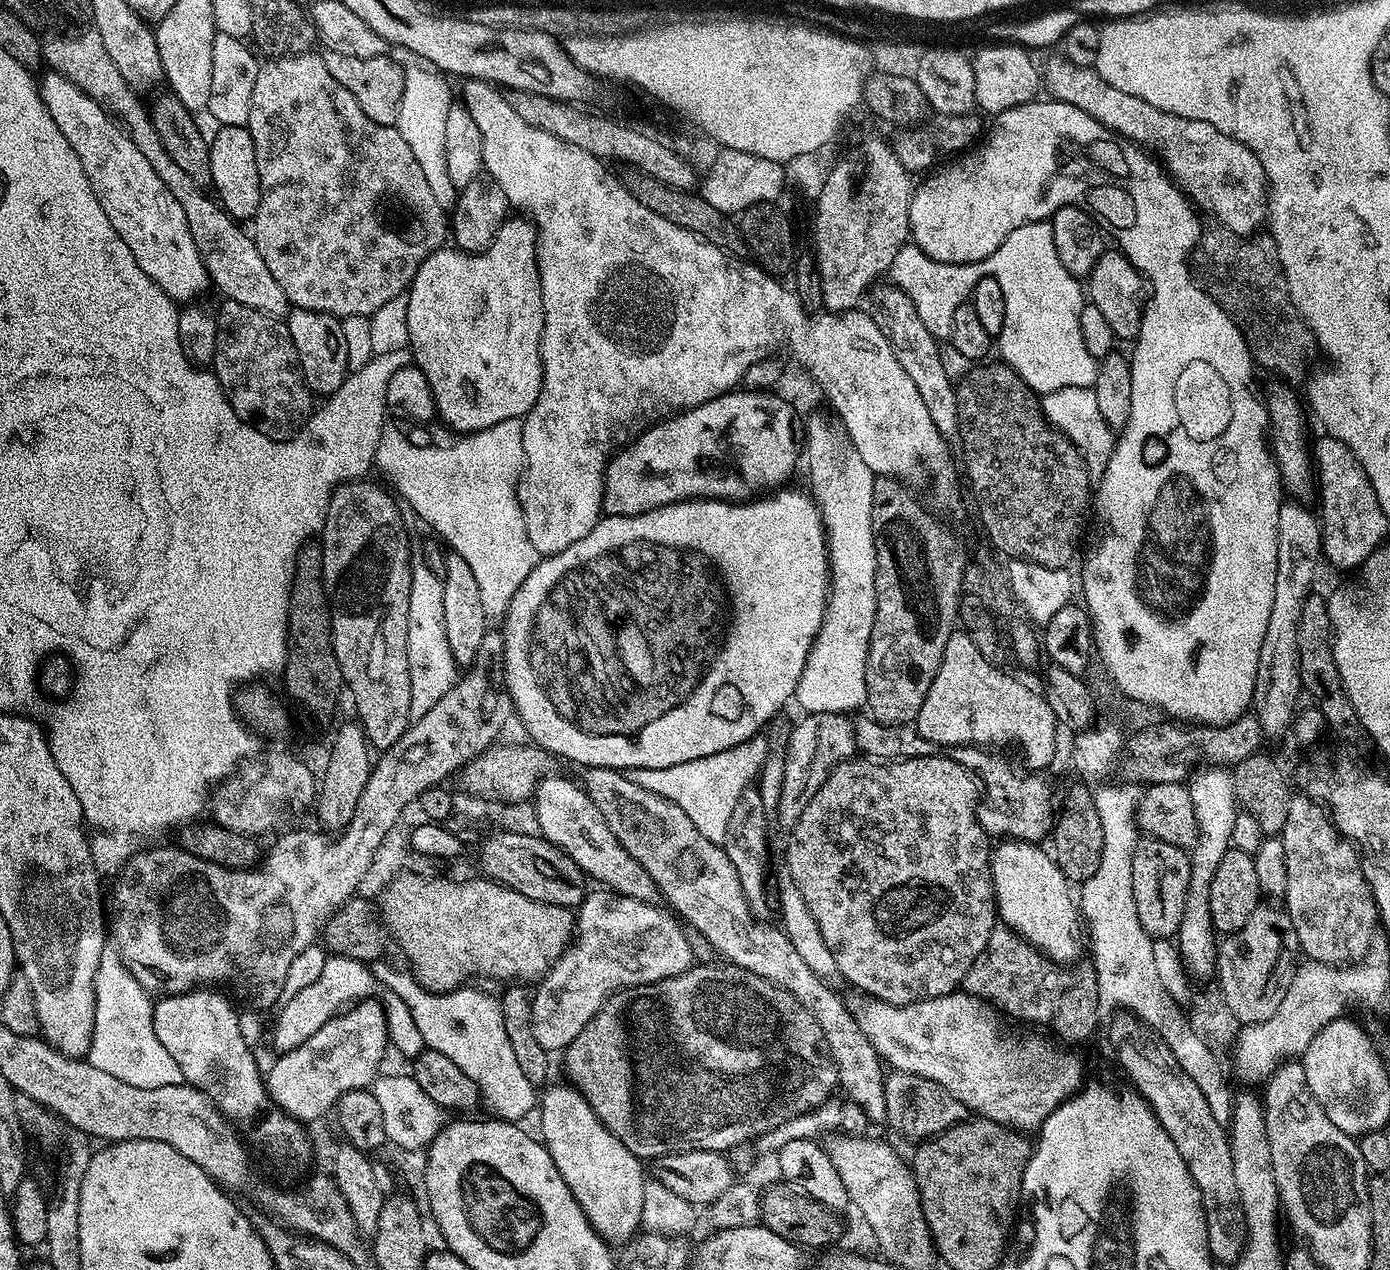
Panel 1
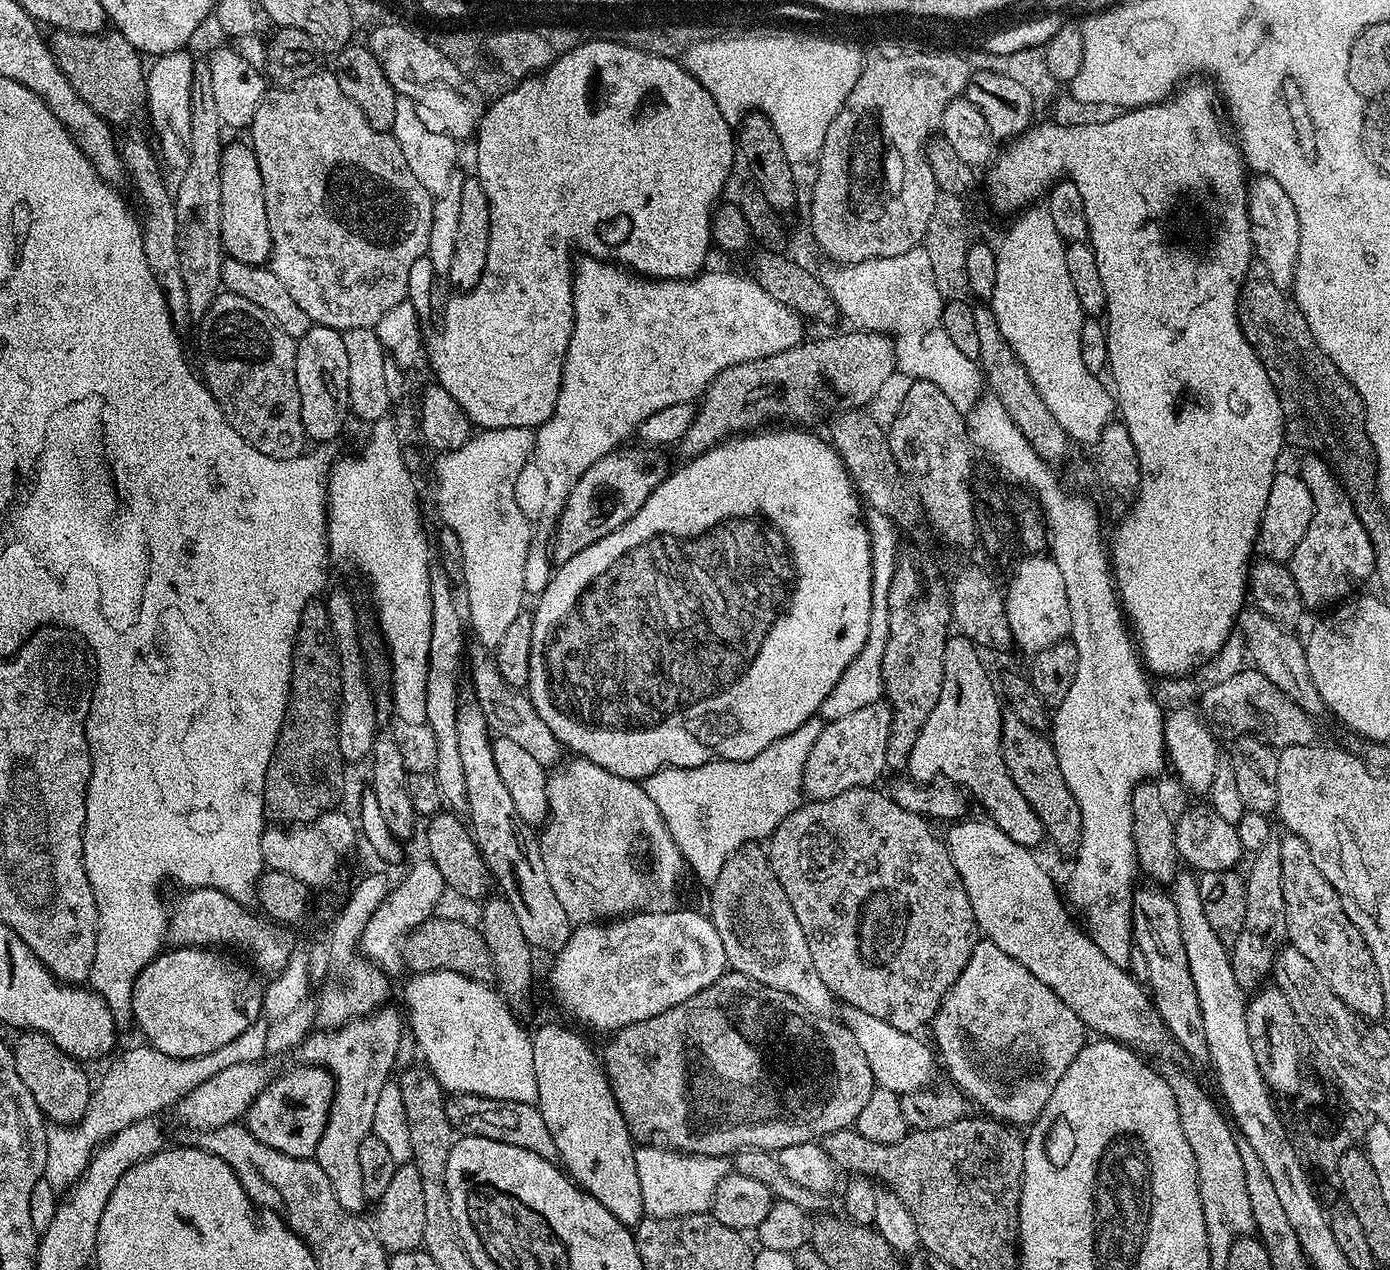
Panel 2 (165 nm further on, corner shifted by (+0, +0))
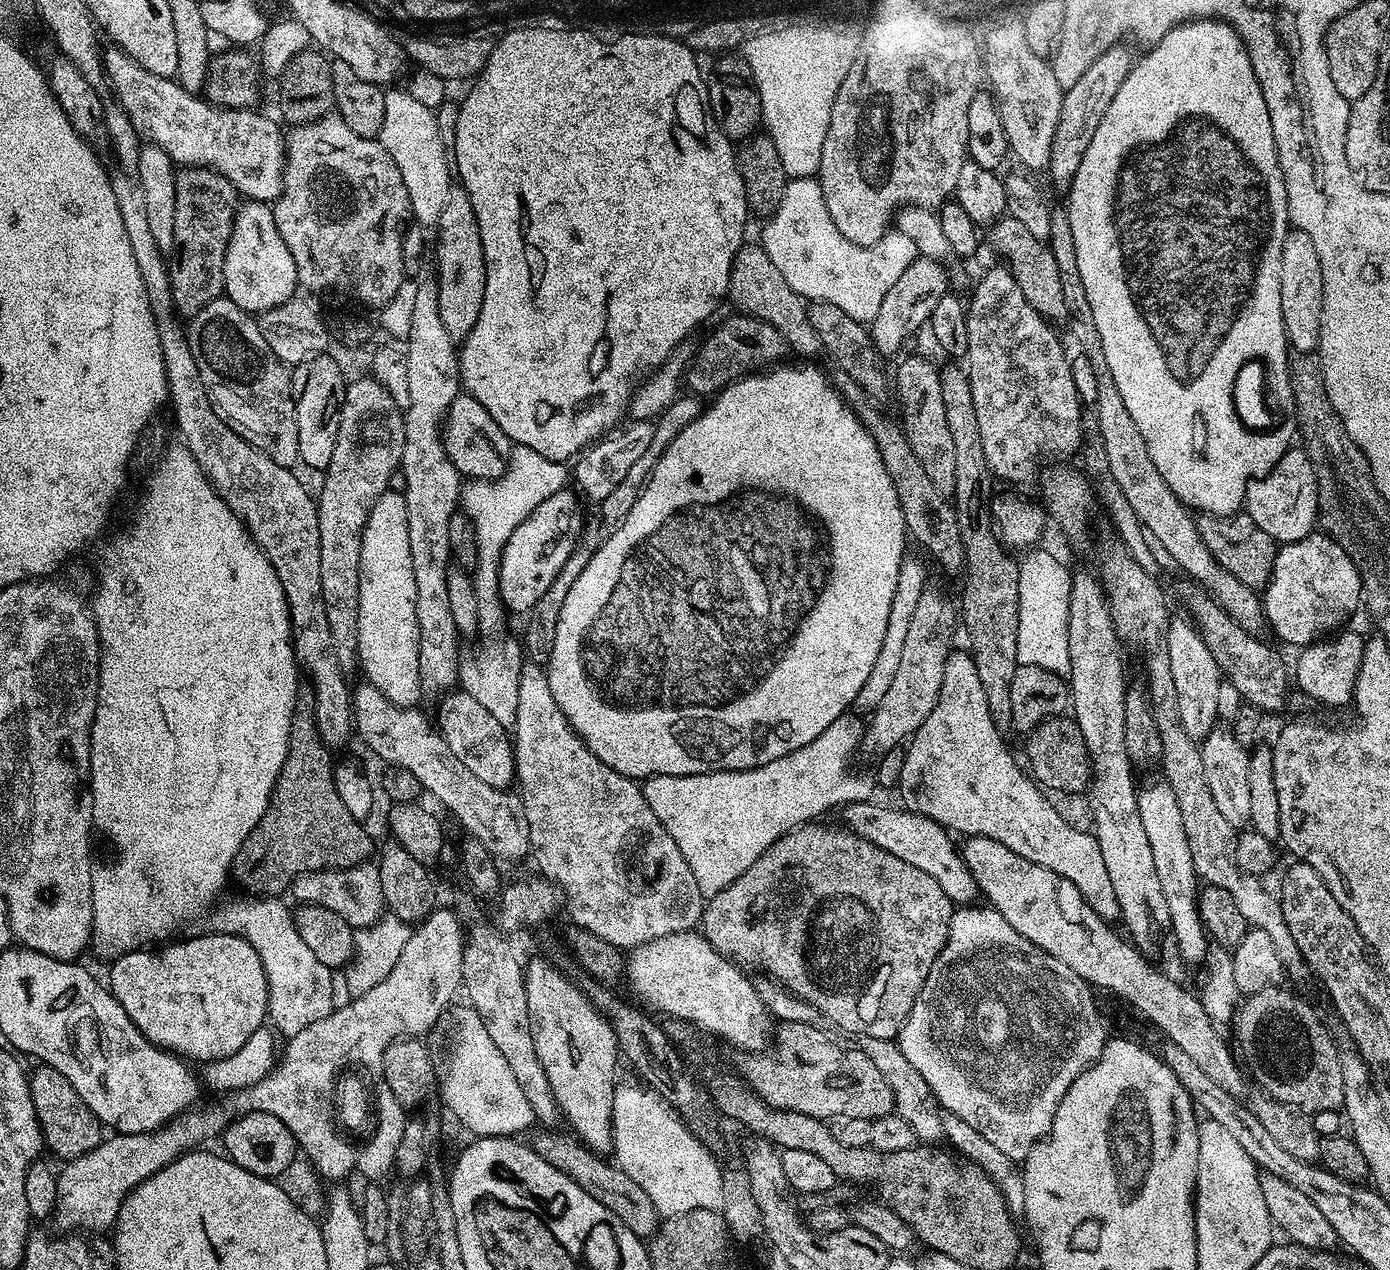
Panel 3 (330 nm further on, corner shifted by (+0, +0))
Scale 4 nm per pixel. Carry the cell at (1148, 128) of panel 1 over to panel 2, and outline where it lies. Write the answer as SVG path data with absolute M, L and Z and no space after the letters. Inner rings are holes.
M1266 174L1255 177L1248 185L1248 217L1252 227L1252 251L1255 259L1264 263L1267 279L1280 287L1281 290L1291 289L1294 270L1296 269L1296 259L1298 258L1298 238L1302 235L1302 230L1298 226L1298 212L1294 210L1294 202L1290 202L1290 197L1286 195L1286 190L1274 182Z

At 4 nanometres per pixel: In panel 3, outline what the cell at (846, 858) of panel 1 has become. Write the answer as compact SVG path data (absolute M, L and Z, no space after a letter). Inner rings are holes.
M811 822L793 828L785 836L778 838L778 842L774 842L774 846L770 846L770 850L766 850L766 854L762 854L758 862L754 862L754 866L746 870L746 874L742 874L742 878L730 882L726 890L707 897L702 917L702 934L708 939L710 946L718 950L718 954L735 961L737 965L745 969L765 968L772 975L769 977L773 981L779 982L792 995L813 1004L825 1016L829 1025L837 1024L838 1027L845 1028L856 1036L896 1040L900 1034L900 1027L904 1025L904 1019L910 1014L926 982L926 974L930 974L930 966L934 966L938 954L946 946L954 911L953 902L946 894L946 890L942 890L942 886L938 886L938 882L930 878L930 874L918 870L918 866L910 866L910 862L902 862L902 858L874 846L865 836L856 836L840 826L823 828L820 824L822 823ZM744 916L750 923L756 924L756 932L764 936L768 948L744 948Z

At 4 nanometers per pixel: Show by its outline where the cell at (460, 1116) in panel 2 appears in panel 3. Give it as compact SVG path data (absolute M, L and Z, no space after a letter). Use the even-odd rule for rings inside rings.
M556 1130L540 1131L544 1132L533 1131L531 1133L533 1136L532 1140L530 1139L530 1147L543 1160L550 1162L550 1166L554 1166L554 1170L562 1170L562 1174L566 1174L566 1178L578 1182L578 1186L582 1186L582 1190L586 1190L586 1194L590 1194L590 1198L594 1198L594 1202L602 1202L602 1206L606 1206L606 1210L610 1210L610 1214L614 1214L614 1218L622 1218L622 1222L626 1222L626 1226L630 1226L630 1230L634 1230L636 1236L651 1238L655 1235L656 1229L662 1223L662 1217L656 1211L654 1202L650 1202L646 1190L642 1190L642 1186L638 1186L638 1182L634 1182L634 1178L630 1178L630 1174L617 1168L615 1163L608 1161L607 1164L604 1161L607 1159L601 1158L575 1139L567 1140L566 1137L559 1136Z

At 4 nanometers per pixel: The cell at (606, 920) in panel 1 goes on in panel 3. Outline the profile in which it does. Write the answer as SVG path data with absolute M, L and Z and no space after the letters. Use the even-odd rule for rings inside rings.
M696 930L666 934L666 938L654 938L654 942L646 942L631 949L626 956L626 984L628 980L633 994L641 1000L636 999L641 1005L649 1004L654 1011L665 1012L665 1017L668 1018L688 1020L705 1033L714 1032L722 1039L729 1040L734 1047L744 1048L740 1050L745 1053L760 1054L770 1044L770 1013L760 1001L758 988L755 988L743 974L745 975L733 961L718 954L718 950L710 946L708 939Z

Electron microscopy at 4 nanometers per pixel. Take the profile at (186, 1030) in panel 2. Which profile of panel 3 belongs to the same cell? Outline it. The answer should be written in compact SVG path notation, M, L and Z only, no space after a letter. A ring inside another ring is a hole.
M218 932L207 935L184 940L181 944L169 943L164 946L169 948L161 952L137 950L117 956L111 961L109 968L112 969L106 979L112 996L150 1043L189 1061L224 1059L236 1050L241 1050L250 1034L265 1027L268 1015L267 974L257 950L241 936Z

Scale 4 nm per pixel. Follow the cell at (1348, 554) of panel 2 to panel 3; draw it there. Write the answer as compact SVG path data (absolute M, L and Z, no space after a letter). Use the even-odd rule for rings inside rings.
M1313 530L1309 536L1298 542L1279 545L1272 566L1272 573L1262 592L1264 619L1267 627L1284 644L1300 644L1307 646L1315 644L1317 640L1343 629L1344 624L1352 616L1352 611L1362 604L1360 594L1360 575L1355 562L1323 531Z

